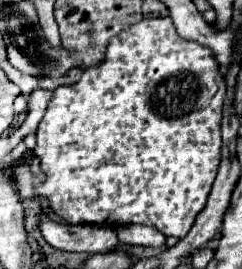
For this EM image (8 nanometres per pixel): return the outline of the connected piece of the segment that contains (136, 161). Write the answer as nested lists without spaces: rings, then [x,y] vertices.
[[[147,16],[137,24],[127,26],[117,36],[113,36],[107,44],[105,58],[99,66],[91,66],[83,70],[83,76],[73,86],[59,86],[53,90],[53,98],[49,102],[47,114],[37,128],[37,146],[35,154],[41,158],[41,170],[47,176],[47,182],[53,184],[55,192],[49,196],[51,210],[61,216],[69,224],[99,224],[99,226],[121,226],[121,224],[145,224],[153,226],[165,236],[185,238],[191,230],[197,214],[205,208],[207,196],[211,192],[213,180],[219,170],[221,160],[221,112],[225,100],[225,78],[221,78],[219,64],[213,58],[213,50],[201,46],[193,40],[185,40],[175,32],[175,26],[169,16]]]

